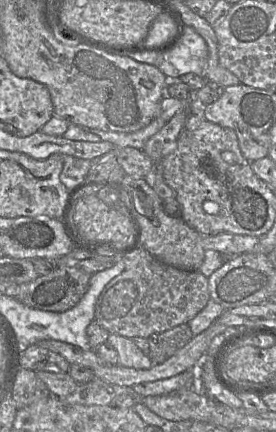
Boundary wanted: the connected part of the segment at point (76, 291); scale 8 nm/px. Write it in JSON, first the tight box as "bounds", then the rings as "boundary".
{"bounds":[19,267,91,312],"boundary":[[[56,267],[46,275],[19,285],[19,302],[43,311],[65,312],[73,308],[89,288],[91,275],[76,267]]]}

